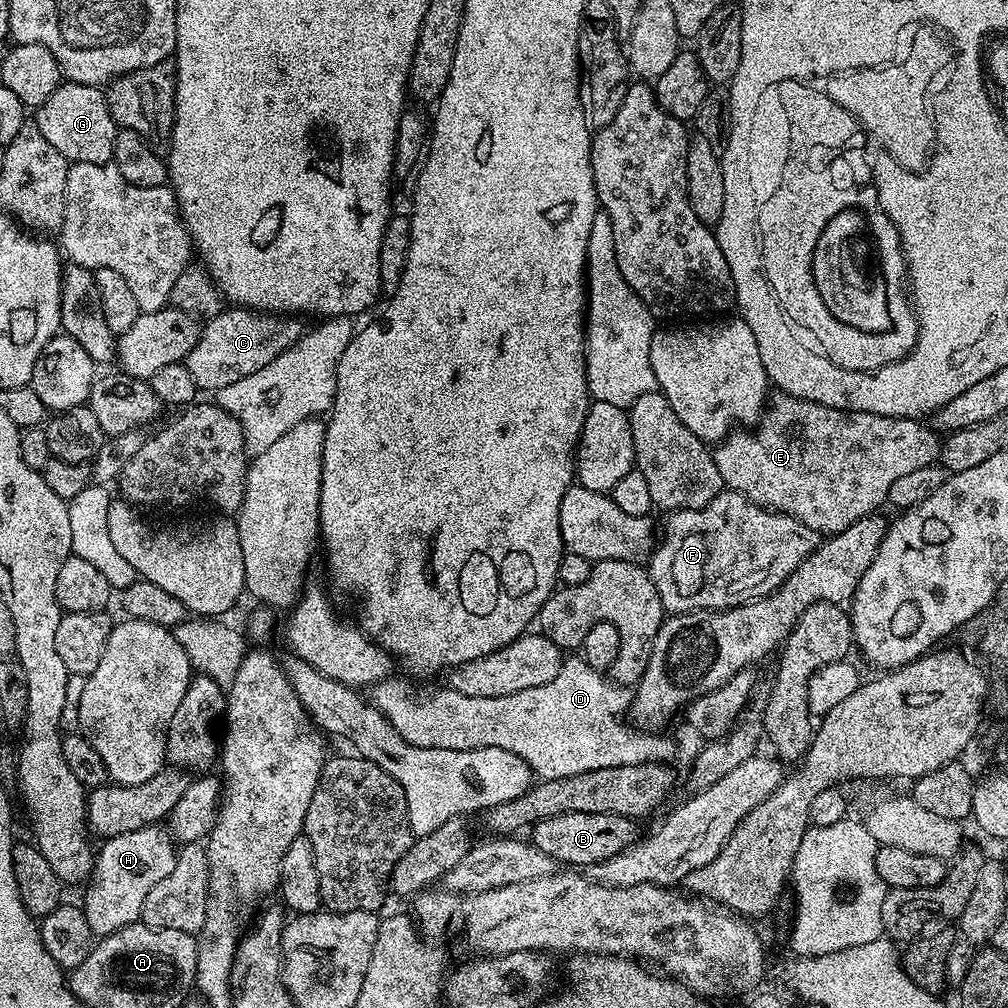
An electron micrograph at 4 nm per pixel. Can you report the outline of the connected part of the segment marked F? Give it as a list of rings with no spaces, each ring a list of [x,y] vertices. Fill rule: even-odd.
[[[729,488],[716,495],[714,501],[708,503],[707,506],[698,510],[670,512],[667,513],[665,520],[668,521],[664,524],[664,532],[662,528],[658,536],[658,543],[650,559],[647,561],[646,567],[648,569],[648,575],[651,576],[656,584],[658,598],[662,598],[662,606],[664,607],[665,613],[668,614],[699,612],[701,610],[723,612],[725,608],[736,608],[740,604],[749,604],[752,600],[759,600],[760,597],[768,595],[768,593],[777,588],[822,543],[821,533],[812,531],[810,526],[798,522],[794,517],[786,515],[785,512],[775,512],[772,509],[763,508],[760,504],[755,504],[751,500],[748,500],[742,493]]]

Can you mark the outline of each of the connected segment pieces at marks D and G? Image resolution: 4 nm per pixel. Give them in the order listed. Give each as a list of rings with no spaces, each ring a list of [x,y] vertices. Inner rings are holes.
[[[568,658],[558,674],[554,674],[554,678],[546,682],[546,686],[530,686],[530,690],[518,690],[518,694],[506,694],[498,698],[474,698],[455,692],[451,686],[415,692],[408,681],[389,678],[375,689],[374,704],[410,746],[438,750],[478,750],[498,746],[502,750],[510,750],[510,754],[518,754],[518,758],[526,761],[541,781],[604,770],[606,767],[663,764],[671,761],[676,748],[666,737],[660,736],[664,734],[657,734],[652,730],[637,730],[630,723],[633,689],[620,682],[615,684],[612,680],[603,680],[600,676],[603,675],[590,667],[583,658]]]
[[[61,82],[35,109],[34,122],[46,142],[58,150],[72,164],[90,162],[91,164],[107,164],[111,161],[114,150],[114,138],[118,131],[118,125],[110,114],[108,97],[103,87],[95,84],[74,84]]]

